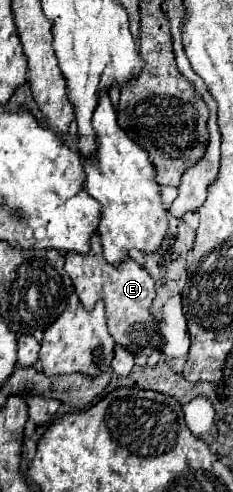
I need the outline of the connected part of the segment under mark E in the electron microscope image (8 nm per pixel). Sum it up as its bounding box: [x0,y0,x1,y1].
[64,235,160,353]

